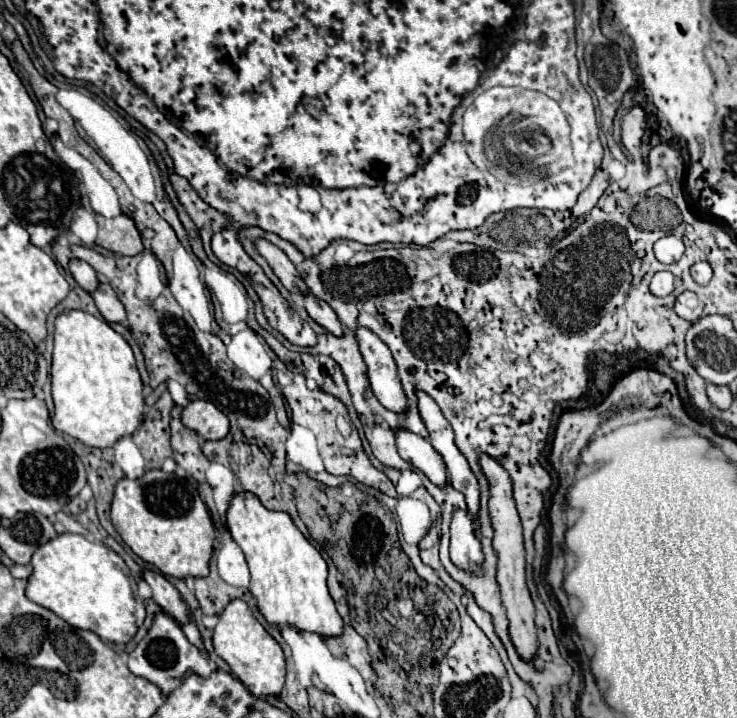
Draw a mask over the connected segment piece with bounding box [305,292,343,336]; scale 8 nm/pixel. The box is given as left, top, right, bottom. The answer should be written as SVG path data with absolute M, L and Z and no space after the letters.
M307 292L307 296L305 296L305 310L307 310L307 314L309 314L319 326L327 328L327 330L333 332L335 336L341 336L341 334L343 334L341 324L339 324L339 320L337 320L333 308L331 308L327 302L311 296L311 292Z

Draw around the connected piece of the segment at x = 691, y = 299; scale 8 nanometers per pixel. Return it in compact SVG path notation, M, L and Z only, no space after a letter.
M683 292L677 296L673 310L679 318L687 322L697 322L703 312L703 300L695 292Z

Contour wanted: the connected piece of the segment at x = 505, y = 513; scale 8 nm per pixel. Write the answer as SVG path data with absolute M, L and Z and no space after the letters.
M481 454L479 466L489 480L489 518L493 526L493 550L497 552L497 584L501 588L501 600L509 618L511 640L521 654L521 658L531 660L537 652L537 628L535 628L535 608L525 584L525 548L523 548L523 526L513 500L511 478L503 466L499 466L491 456Z

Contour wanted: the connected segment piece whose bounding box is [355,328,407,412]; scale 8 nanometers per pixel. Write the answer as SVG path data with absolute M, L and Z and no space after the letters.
M357 328L359 352L367 364L367 378L375 398L391 412L403 412L407 398L397 376L397 364L389 348L369 328Z

